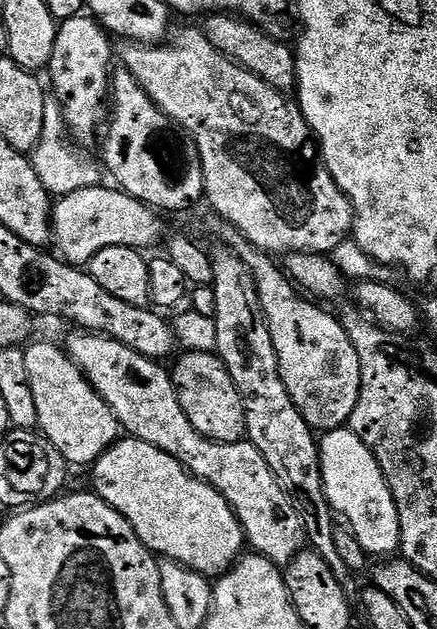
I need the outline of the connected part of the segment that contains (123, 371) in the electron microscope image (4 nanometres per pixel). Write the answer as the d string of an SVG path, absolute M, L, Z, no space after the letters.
M77 333L64 342L64 350L70 360L86 374L86 379L104 397L106 404L118 419L119 428L129 438L148 441L156 449L164 449L196 479L212 485L228 501L242 526L245 542L250 543L257 554L277 567L285 567L304 549L307 542L301 521L292 509L292 503L284 489L276 481L268 461L249 441L218 443L205 439L188 421L178 400L174 381L169 370L161 362L144 357L128 345L104 335Z

